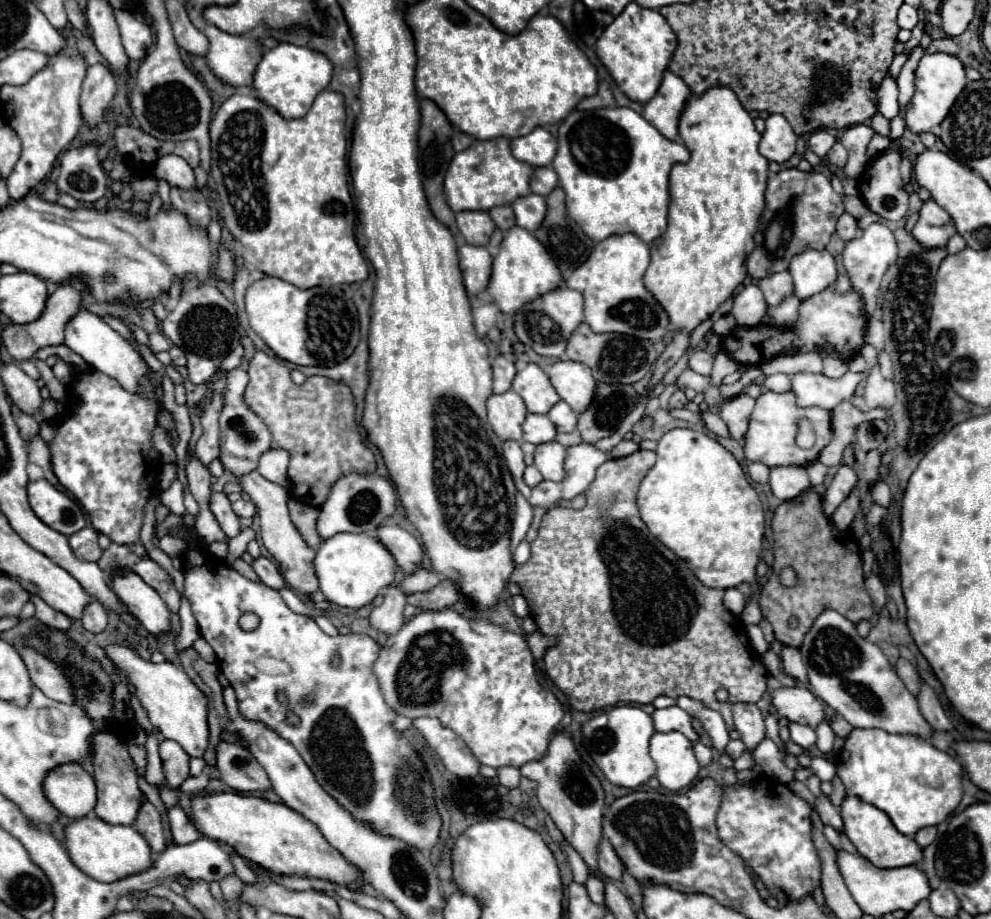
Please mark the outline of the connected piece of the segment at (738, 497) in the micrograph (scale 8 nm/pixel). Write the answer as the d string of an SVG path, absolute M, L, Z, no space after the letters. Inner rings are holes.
M672 429L660 441L656 449L658 461L640 483L638 509L640 517L650 533L672 549L680 559L688 563L692 573L714 589L730 589L740 583L752 583L756 577L756 565L762 551L764 535L764 509L758 493L748 483L742 467L730 451L726 451L716 439L702 431Z

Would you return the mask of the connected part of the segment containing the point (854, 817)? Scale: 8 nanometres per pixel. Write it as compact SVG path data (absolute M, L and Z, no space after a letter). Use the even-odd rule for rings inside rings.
M846 795L842 805L842 819L844 819L844 833L852 841L852 845L860 851L862 857L866 857L870 863L876 867L906 867L906 865L916 865L922 861L922 849L916 845L914 839L900 835L888 815L880 811L878 807L872 807L858 799L856 795Z

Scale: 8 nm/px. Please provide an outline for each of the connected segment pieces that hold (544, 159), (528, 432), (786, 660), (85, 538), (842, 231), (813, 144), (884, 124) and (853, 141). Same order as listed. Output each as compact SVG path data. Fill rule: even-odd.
M536 127L530 135L512 139L510 147L516 159L532 167L544 167L552 163L556 155L556 139L544 127Z
M530 413L522 425L522 441L540 445L546 441L552 441L556 437L556 427L552 427L552 421L546 415L536 415Z
M782 647L780 659L782 659L782 667L784 667L786 675L790 675L802 683L808 681L808 675L804 671L804 663L800 659L800 651L796 647Z
M84 527L68 537L68 543L76 557L84 561L98 561L102 555L102 549L98 547L98 531L92 527Z
M842 213L840 219L838 219L838 223L836 223L836 235L842 241L854 239L858 235L858 221L850 213Z
M820 129L820 131L814 131L814 133L810 135L810 139L808 139L808 149L814 151L816 155L824 157L824 155L830 151L832 143L836 143L836 137L832 137L828 131L822 131L822 129Z
M876 113L874 117L872 117L872 125L870 125L876 133L880 133L882 137L886 137L886 135L890 135L890 121L882 115L882 113Z
M852 125L844 131L844 135L840 137L840 143L844 143L844 147L848 149L848 163L844 167L846 175L848 177L858 177L866 163L868 163L868 157L866 157L866 147L872 139L874 131L868 127L868 125Z

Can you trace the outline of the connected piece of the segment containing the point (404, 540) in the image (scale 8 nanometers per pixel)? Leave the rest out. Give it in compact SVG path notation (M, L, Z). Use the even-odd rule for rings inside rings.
M380 525L376 529L376 539L392 553L396 565L404 573L414 573L422 561L422 545L402 527Z

